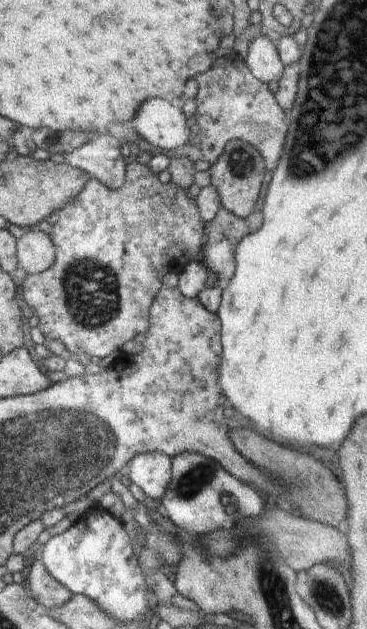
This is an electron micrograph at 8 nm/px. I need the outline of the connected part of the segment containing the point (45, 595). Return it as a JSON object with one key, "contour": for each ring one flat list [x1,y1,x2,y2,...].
{"contour":[[37,555,29,573,29,595,46,611,56,610,72,598,72,593,51,577]]}

